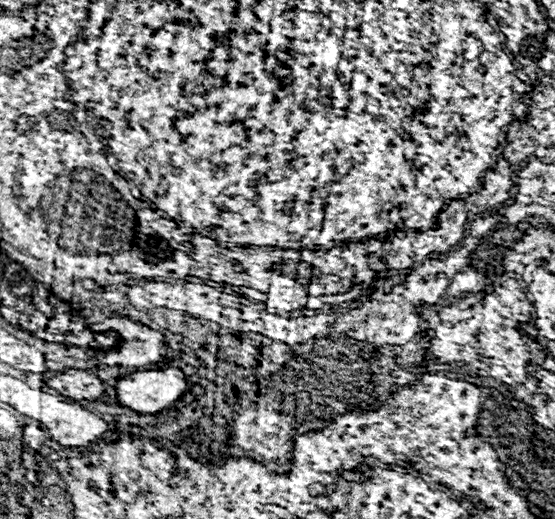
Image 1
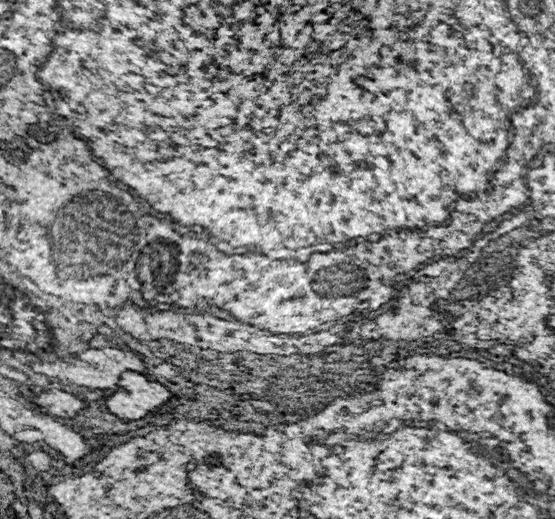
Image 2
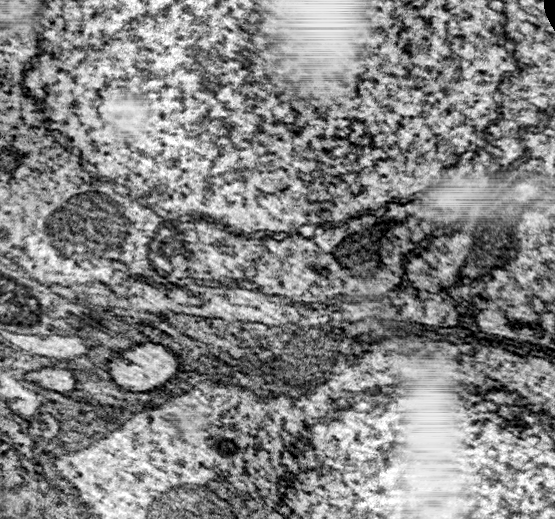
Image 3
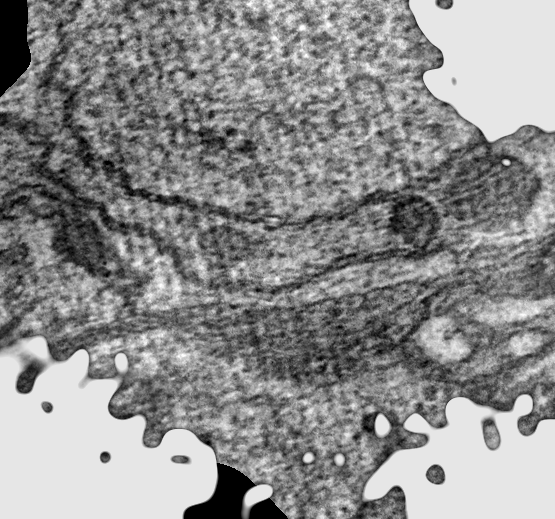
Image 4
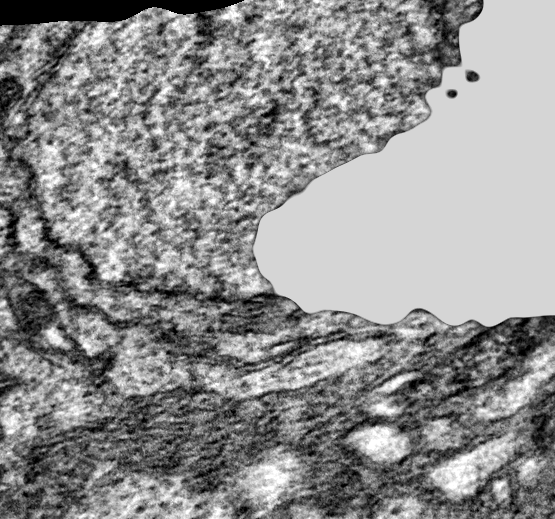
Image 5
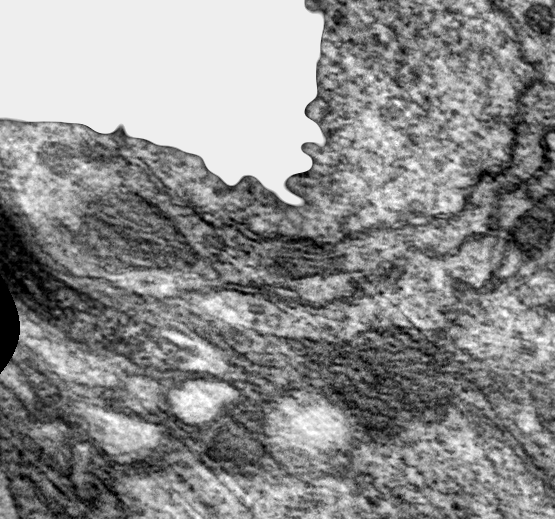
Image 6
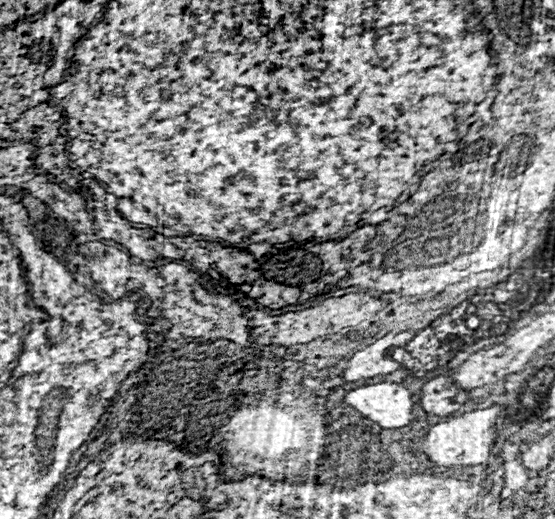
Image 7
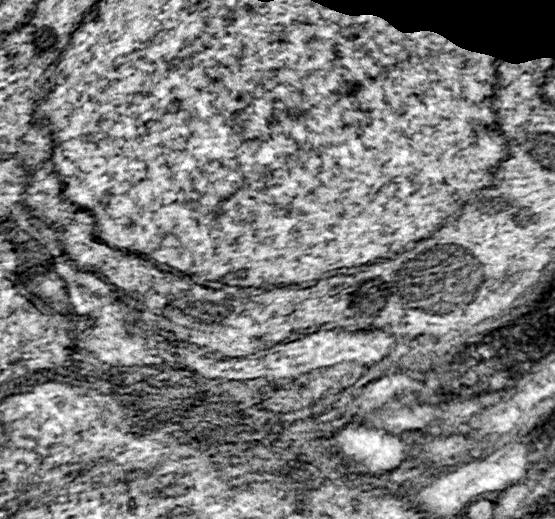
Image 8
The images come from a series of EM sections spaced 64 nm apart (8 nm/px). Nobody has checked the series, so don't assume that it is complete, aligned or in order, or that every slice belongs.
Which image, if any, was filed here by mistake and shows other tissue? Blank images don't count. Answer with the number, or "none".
none

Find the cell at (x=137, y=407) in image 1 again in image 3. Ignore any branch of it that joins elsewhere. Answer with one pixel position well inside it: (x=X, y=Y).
(x=147, y=366)

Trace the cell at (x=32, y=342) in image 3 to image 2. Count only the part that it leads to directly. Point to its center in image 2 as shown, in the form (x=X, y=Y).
(x=99, y=368)

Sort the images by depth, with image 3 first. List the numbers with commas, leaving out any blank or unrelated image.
3, 4, 2, 8, 1, 5, 6, 7

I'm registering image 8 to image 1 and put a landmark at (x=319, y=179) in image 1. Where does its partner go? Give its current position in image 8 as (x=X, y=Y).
(x=235, y=213)

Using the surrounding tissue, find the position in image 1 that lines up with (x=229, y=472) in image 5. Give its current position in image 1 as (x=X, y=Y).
(x=303, y=421)

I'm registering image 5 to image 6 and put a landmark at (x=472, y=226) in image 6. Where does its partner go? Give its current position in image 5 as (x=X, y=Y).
(x=92, y=296)

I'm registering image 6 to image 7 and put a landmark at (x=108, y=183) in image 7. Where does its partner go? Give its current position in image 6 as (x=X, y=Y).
(x=470, y=175)

